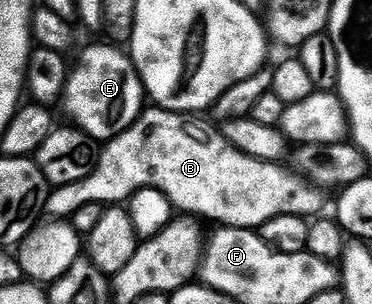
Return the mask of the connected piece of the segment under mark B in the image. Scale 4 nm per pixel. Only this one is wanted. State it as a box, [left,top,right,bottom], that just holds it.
[44,107,325,230]

